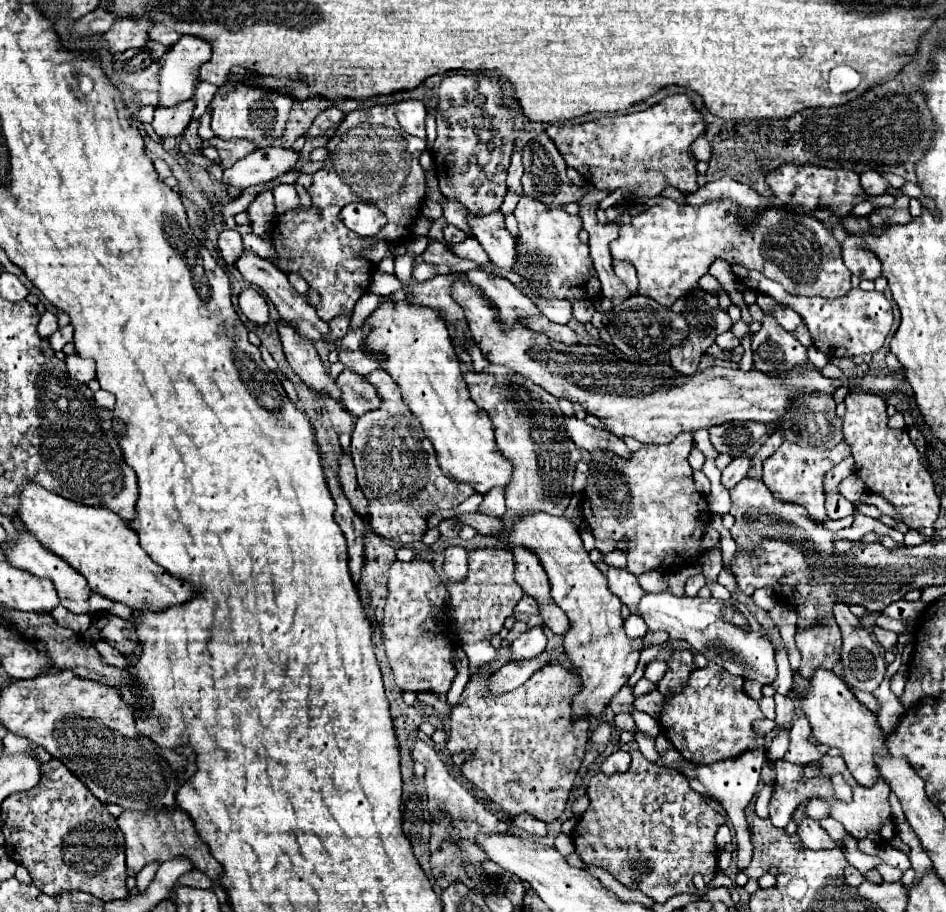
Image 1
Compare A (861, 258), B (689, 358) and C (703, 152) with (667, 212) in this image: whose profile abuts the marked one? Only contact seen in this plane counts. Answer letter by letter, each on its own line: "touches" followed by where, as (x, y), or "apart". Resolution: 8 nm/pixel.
A: touches (844, 262)
B: touches (689, 291)
C: apart

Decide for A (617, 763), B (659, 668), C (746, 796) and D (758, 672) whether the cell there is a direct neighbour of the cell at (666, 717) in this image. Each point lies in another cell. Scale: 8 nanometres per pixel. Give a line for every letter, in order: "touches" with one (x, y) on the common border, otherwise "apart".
A: apart
B: apart
C: touches (714, 762)
D: touches (727, 670)

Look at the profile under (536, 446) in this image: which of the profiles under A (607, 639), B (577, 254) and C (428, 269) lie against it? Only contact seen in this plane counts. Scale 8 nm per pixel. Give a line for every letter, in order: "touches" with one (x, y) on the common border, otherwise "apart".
A: touches (530, 512)
B: apart
C: apart

